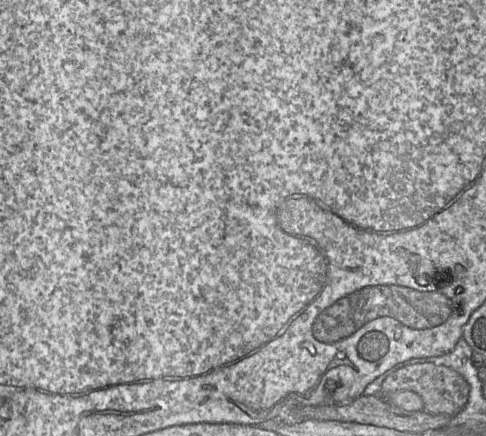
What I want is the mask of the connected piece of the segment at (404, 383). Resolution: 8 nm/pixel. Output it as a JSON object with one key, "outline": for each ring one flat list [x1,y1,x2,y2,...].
{"outline":[[418,363,402,367,389,375,382,383,378,395,388,396,395,391,413,391,423,401,423,411,431,414,454,416,467,404,470,386,454,369,434,363]]}

